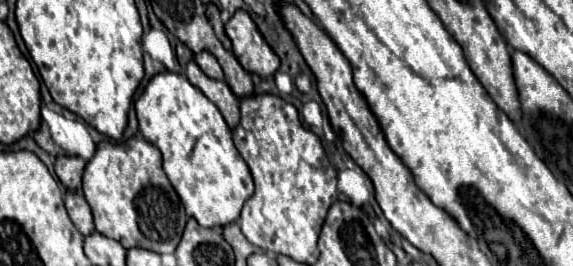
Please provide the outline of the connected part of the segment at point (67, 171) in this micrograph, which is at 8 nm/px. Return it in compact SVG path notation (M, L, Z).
M58 156L56 160L56 176L70 192L78 192L82 188L82 174L86 162L78 156Z

